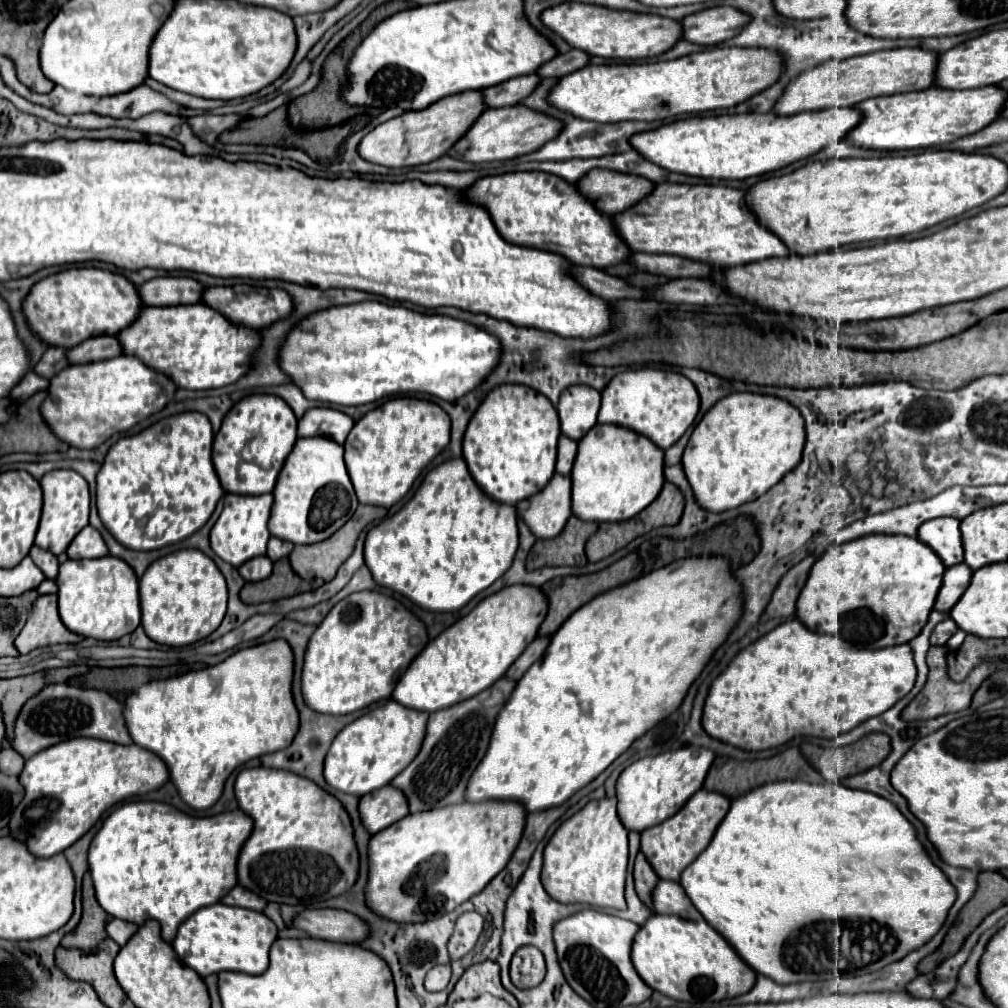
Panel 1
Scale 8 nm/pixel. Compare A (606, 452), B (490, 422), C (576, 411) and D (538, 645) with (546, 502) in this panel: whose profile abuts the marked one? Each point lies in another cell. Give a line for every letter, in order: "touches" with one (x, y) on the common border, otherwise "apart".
A: touches (571, 494)
B: touches (538, 491)
C: apart
D: apart

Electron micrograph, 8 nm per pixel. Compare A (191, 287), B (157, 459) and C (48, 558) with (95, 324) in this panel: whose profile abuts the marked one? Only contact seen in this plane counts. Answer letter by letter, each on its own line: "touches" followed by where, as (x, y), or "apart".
A: touches (138, 296)
B: apart
C: apart

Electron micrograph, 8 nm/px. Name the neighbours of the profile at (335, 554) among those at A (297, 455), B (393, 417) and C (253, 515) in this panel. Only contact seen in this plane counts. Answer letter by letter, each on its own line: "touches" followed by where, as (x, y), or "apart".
A: touches (325, 538)
B: touches (374, 505)
C: apart

